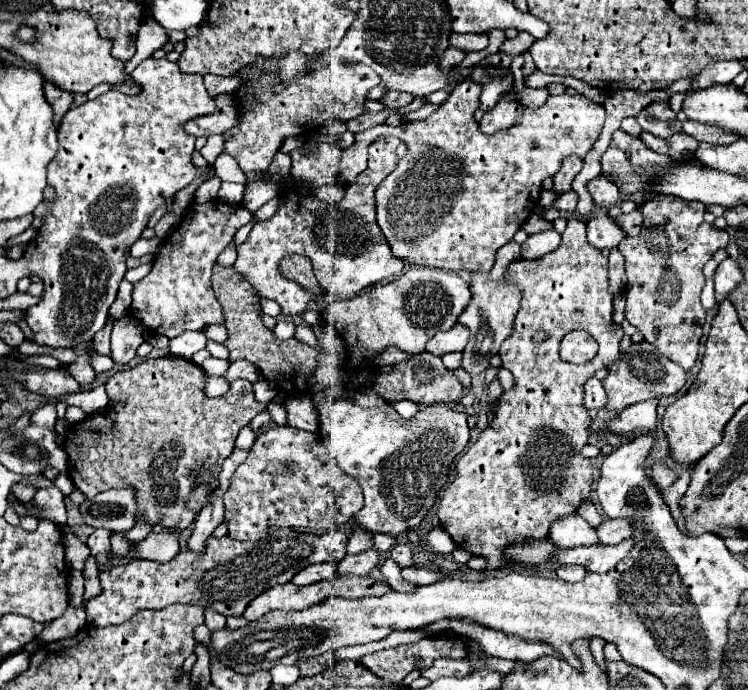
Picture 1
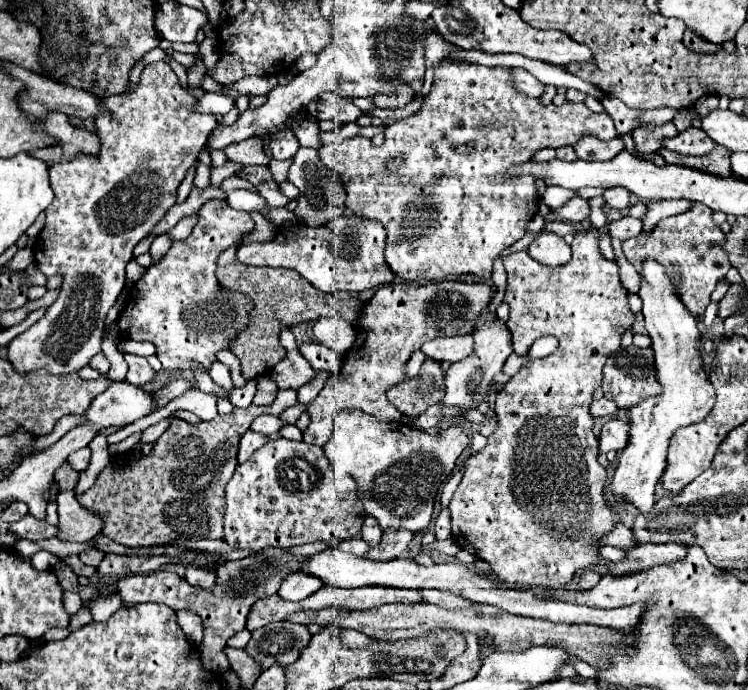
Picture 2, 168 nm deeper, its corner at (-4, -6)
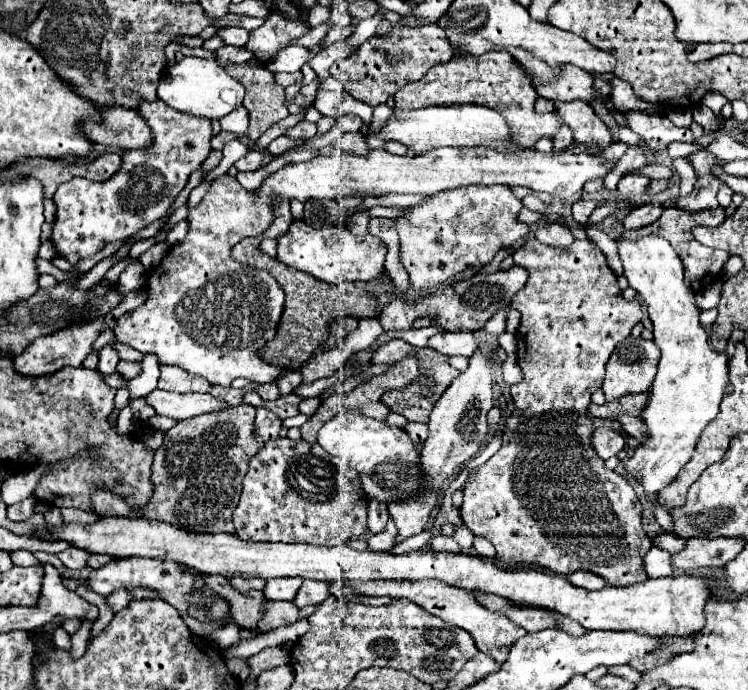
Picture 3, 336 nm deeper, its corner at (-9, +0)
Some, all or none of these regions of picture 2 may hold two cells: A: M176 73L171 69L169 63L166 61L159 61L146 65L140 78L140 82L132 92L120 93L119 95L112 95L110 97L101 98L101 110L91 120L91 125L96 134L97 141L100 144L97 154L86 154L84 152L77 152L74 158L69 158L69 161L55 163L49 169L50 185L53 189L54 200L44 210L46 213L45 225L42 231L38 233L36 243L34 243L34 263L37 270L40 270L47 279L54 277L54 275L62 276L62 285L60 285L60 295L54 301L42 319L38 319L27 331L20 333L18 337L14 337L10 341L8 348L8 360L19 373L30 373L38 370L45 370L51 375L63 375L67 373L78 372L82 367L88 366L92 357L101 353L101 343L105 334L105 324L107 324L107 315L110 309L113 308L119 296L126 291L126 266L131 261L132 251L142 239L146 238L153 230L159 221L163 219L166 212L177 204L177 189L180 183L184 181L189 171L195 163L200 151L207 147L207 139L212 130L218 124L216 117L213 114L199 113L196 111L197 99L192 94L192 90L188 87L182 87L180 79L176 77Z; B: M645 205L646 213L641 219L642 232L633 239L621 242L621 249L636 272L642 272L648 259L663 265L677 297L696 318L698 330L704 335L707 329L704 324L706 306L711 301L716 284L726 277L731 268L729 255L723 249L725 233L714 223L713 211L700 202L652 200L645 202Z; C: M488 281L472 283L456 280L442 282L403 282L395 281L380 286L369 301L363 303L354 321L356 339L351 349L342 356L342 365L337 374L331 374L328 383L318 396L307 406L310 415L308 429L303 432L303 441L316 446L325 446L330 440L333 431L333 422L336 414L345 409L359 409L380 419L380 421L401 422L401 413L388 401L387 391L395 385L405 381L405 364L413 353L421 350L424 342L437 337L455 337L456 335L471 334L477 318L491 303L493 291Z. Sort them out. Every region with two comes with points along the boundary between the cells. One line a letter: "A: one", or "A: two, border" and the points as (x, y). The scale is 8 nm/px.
A: one
B: two, border (691, 202), (685, 211), (661, 219), (648, 233), (642, 232)
C: one

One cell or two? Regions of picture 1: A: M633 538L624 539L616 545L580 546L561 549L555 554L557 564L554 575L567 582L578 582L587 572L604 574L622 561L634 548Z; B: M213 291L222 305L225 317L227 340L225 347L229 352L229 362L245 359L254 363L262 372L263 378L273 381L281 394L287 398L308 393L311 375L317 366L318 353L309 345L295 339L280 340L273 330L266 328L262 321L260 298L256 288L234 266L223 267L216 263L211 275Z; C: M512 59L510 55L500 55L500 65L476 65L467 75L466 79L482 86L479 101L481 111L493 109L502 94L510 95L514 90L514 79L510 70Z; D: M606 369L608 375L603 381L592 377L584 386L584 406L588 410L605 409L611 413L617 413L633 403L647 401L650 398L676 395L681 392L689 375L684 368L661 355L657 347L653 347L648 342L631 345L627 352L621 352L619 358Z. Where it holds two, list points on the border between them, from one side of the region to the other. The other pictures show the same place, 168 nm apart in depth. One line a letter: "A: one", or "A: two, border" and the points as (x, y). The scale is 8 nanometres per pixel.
A: two, border (560, 564), (580, 565), (586, 572)
B: one
C: one
D: two, border (601, 381), (606, 394), (605, 408)

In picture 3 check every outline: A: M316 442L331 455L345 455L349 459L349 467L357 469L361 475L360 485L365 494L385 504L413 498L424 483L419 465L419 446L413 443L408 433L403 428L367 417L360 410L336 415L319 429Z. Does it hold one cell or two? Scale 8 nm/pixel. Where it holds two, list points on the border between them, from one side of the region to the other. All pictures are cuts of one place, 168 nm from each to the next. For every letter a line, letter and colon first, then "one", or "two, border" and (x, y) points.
A: one

